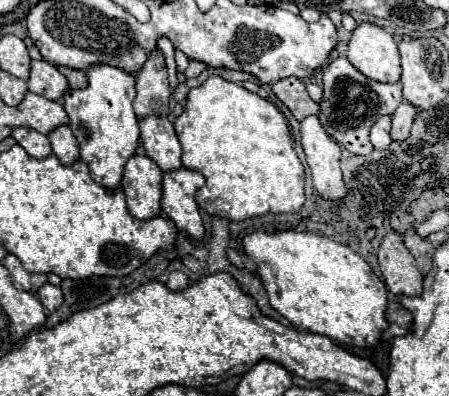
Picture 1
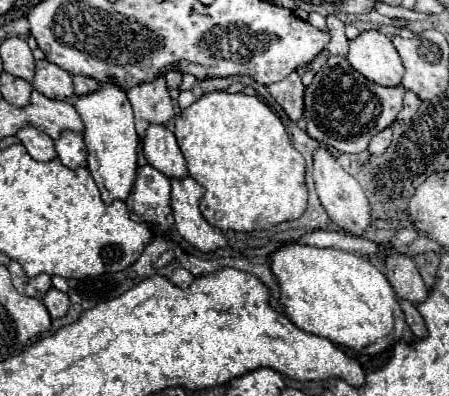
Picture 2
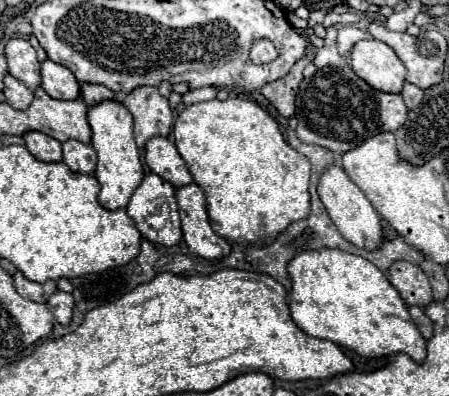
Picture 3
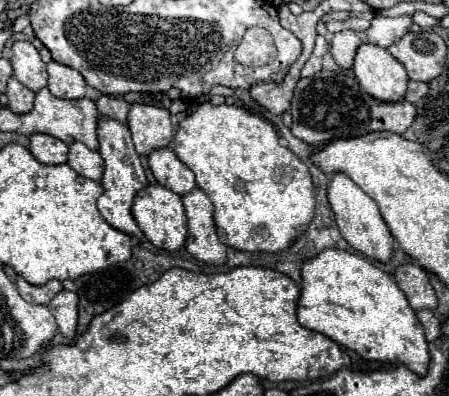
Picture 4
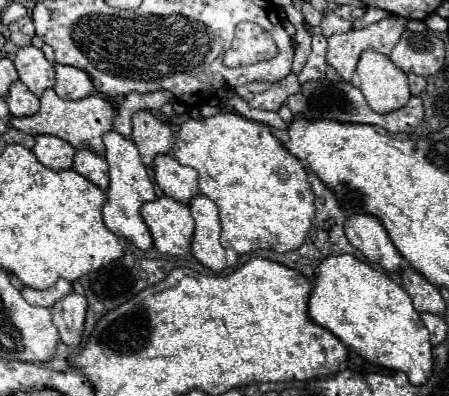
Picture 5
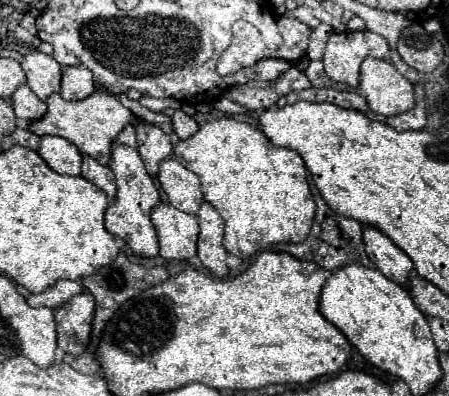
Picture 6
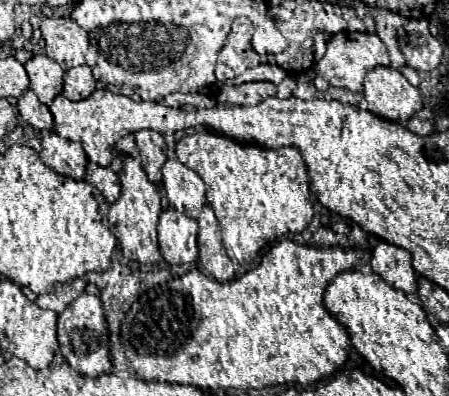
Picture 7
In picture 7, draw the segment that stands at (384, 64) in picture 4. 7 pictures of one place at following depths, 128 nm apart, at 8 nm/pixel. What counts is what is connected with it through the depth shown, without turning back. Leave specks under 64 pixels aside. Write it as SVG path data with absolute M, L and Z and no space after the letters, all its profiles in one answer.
M388 66L368 70L364 78L364 98L368 112L394 122L410 120L420 110L418 90L408 84L402 72Z

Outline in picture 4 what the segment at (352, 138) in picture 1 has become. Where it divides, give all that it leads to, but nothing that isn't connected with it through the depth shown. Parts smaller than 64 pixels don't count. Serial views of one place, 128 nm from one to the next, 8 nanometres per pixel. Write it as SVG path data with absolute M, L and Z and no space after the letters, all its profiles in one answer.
M320 70L316 76L302 78L296 84L290 114L294 118L292 134L300 138L302 142L322 148L328 142L338 138L354 138L354 136L364 136L378 130L390 130L390 132L402 134L412 124L416 116L416 108L414 104L406 100L382 102L372 98L360 88L352 72Z

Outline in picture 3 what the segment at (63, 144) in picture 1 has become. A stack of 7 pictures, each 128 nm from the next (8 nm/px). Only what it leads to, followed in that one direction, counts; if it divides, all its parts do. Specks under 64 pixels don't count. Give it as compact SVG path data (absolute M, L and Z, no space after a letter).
M78 140L62 142L62 160L74 172L94 174L96 152L94 152L94 148L90 144L84 144L84 142L78 142Z

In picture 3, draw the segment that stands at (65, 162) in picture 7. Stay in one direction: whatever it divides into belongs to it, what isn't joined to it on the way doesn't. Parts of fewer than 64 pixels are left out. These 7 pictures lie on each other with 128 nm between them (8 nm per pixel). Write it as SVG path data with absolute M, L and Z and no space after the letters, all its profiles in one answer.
M26 132L24 136L26 148L30 150L30 154L42 162L60 162L62 160L62 144L42 132Z

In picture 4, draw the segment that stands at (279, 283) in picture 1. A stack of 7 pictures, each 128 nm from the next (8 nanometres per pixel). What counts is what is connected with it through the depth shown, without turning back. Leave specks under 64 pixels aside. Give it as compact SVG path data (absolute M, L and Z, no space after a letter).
M326 248L316 258L306 260L296 314L304 328L328 336L336 344L358 352L364 360L406 364L418 376L428 370L428 344L416 312L392 276L360 254Z

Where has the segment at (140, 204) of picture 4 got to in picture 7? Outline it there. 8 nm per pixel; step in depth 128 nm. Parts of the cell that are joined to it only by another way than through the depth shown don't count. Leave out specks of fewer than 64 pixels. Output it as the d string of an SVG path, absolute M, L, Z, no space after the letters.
M168 208L160 214L158 244L168 264L194 262L198 258L198 224L196 220Z

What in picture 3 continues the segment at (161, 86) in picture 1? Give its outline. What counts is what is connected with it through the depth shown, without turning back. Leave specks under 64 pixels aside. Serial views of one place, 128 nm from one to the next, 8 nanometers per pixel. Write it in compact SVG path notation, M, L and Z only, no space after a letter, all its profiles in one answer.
M140 86L124 96L124 106L134 116L134 136L138 148L152 136L168 136L174 114L170 110L168 98L164 98L156 86Z

